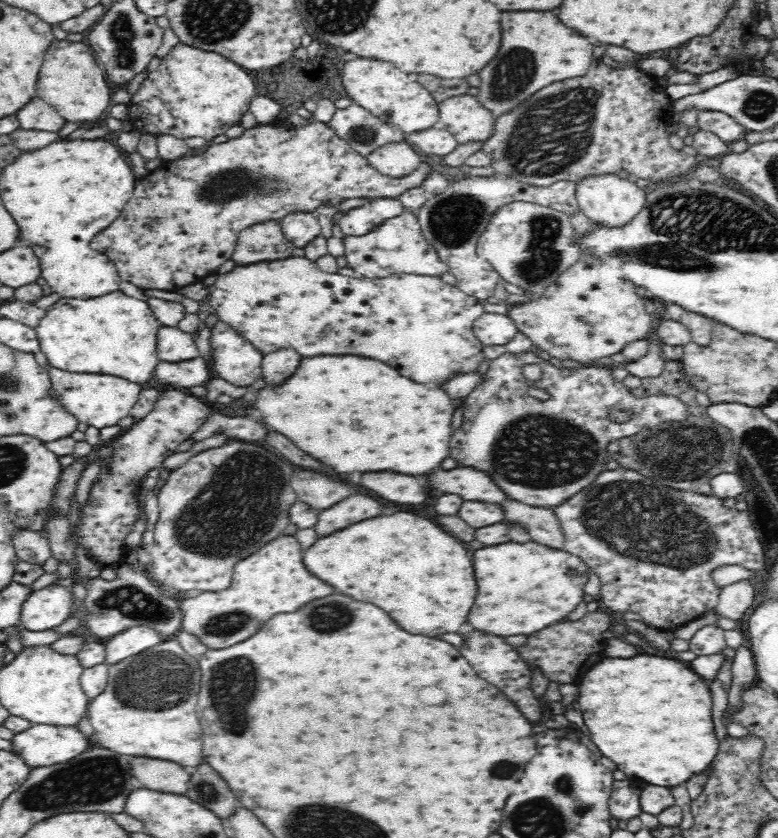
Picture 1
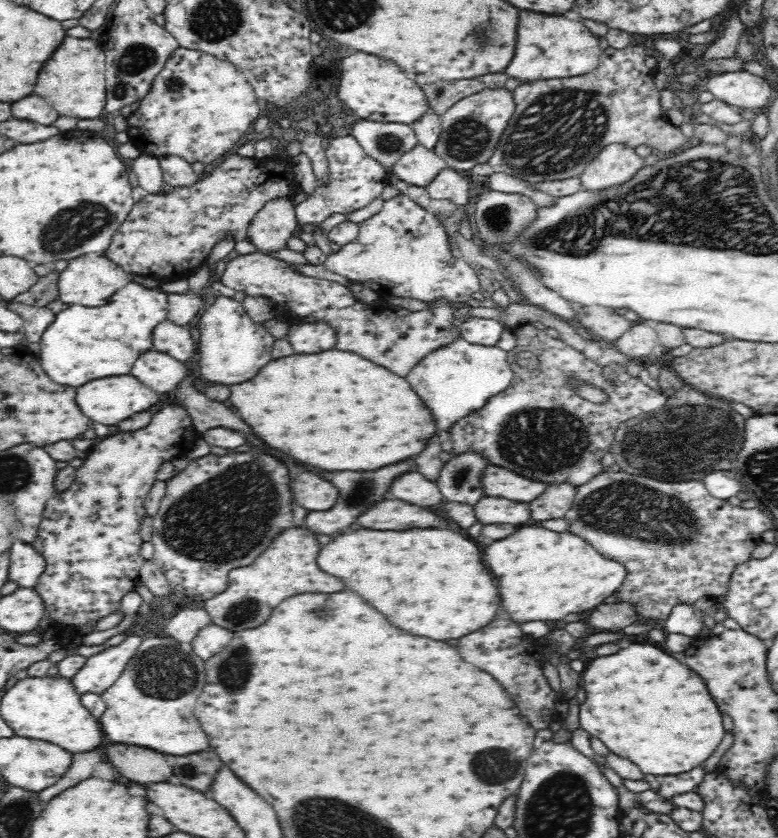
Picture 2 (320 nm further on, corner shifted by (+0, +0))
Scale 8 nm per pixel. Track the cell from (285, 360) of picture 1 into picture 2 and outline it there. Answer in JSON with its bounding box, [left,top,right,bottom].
[287,320,337,354]

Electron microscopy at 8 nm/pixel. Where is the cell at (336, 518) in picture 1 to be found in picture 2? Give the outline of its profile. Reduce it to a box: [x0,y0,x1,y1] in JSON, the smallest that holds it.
[358,500,448,528]

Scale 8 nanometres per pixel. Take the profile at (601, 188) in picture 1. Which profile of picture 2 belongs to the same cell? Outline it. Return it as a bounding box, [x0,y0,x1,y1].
[579,143,644,191]

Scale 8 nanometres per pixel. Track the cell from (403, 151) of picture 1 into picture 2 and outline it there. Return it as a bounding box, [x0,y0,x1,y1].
[393,145,446,187]

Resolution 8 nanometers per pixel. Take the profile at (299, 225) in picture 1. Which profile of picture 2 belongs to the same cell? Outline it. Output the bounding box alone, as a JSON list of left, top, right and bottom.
[295,136,392,224]

